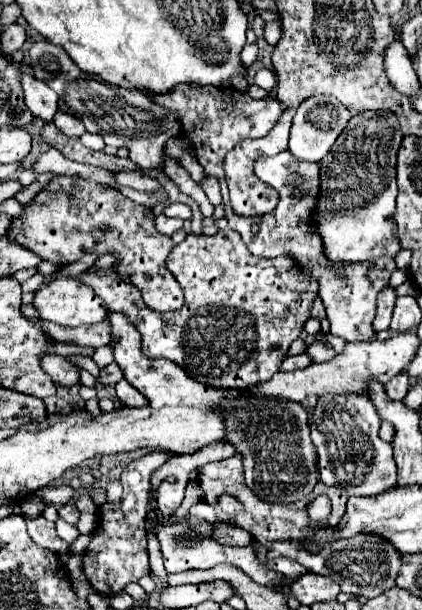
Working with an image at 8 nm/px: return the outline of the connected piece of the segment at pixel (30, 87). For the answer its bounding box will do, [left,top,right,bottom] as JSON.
[22,72,58,122]

